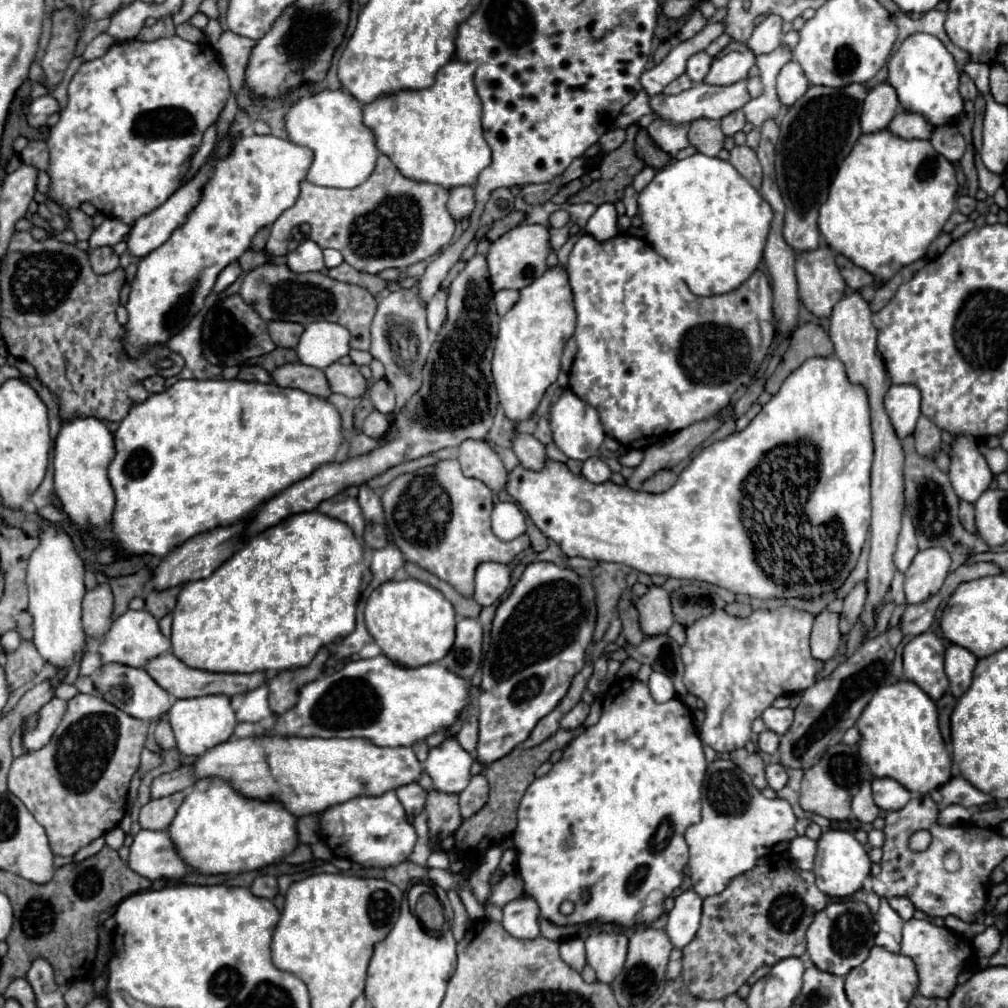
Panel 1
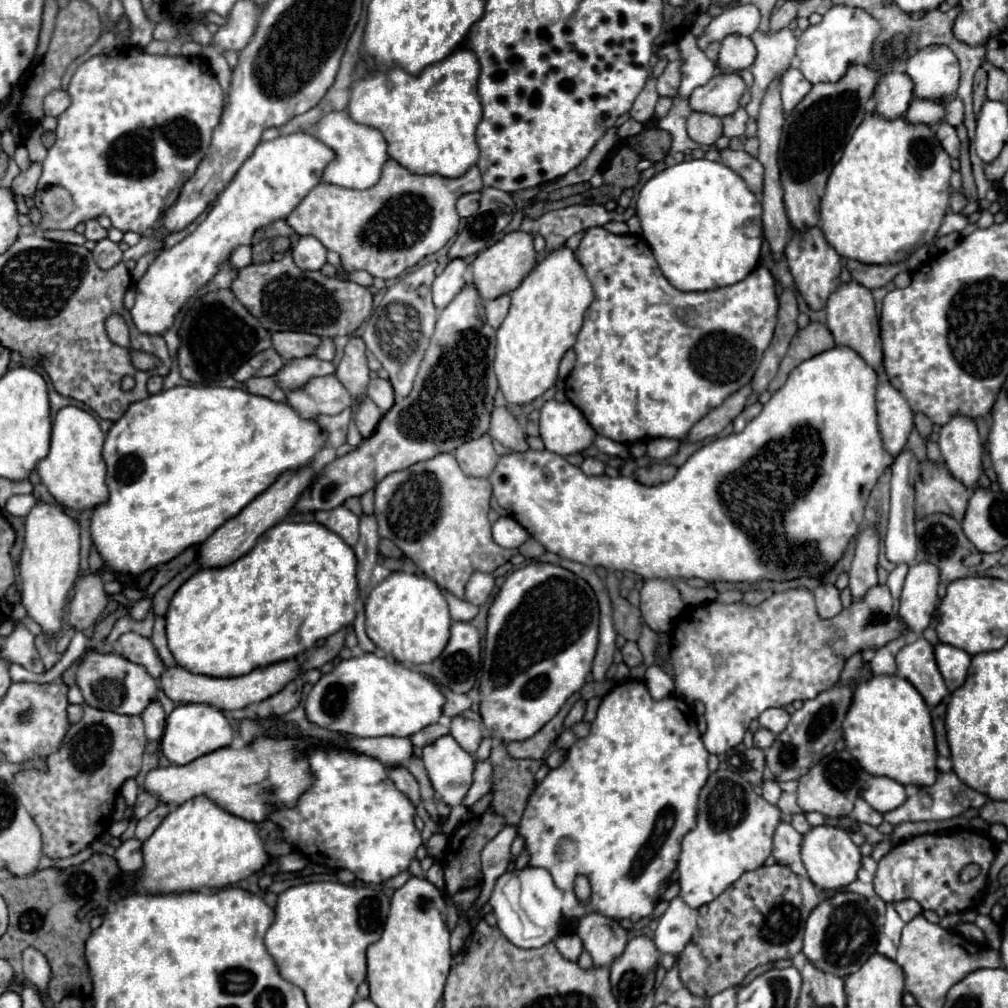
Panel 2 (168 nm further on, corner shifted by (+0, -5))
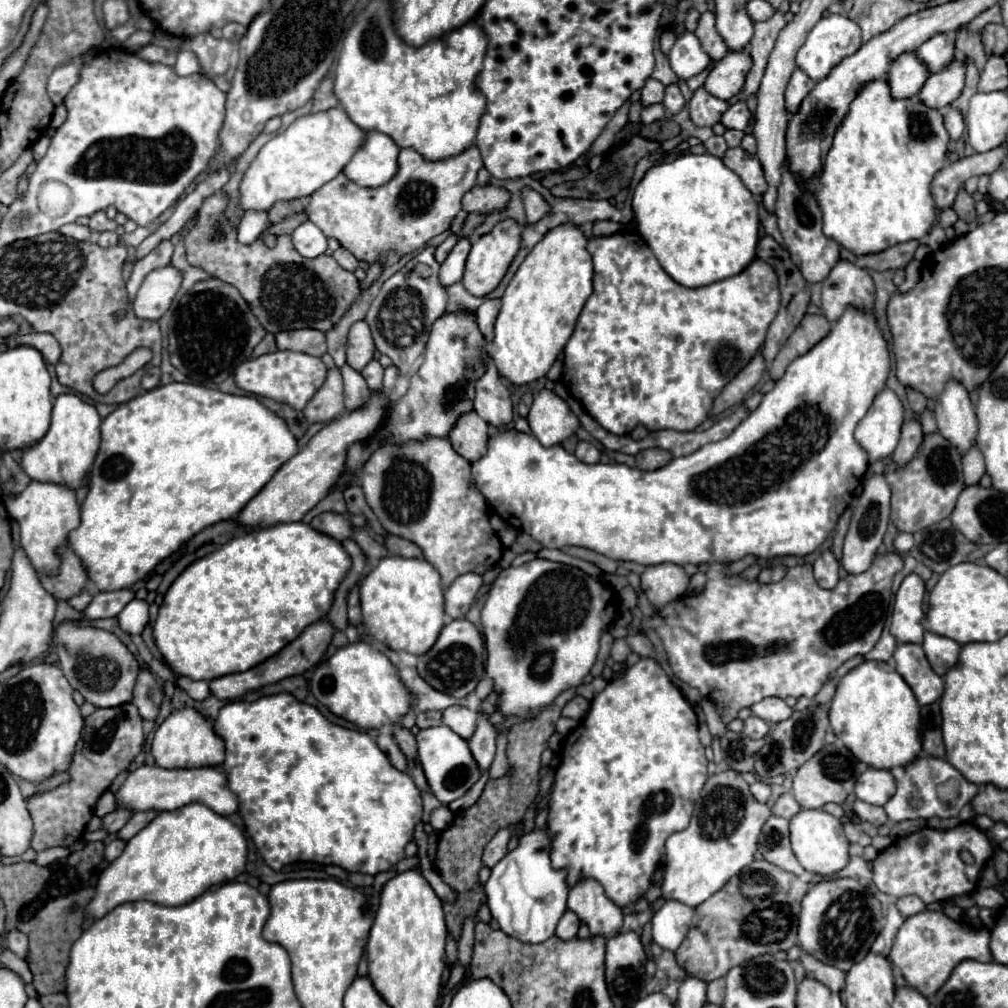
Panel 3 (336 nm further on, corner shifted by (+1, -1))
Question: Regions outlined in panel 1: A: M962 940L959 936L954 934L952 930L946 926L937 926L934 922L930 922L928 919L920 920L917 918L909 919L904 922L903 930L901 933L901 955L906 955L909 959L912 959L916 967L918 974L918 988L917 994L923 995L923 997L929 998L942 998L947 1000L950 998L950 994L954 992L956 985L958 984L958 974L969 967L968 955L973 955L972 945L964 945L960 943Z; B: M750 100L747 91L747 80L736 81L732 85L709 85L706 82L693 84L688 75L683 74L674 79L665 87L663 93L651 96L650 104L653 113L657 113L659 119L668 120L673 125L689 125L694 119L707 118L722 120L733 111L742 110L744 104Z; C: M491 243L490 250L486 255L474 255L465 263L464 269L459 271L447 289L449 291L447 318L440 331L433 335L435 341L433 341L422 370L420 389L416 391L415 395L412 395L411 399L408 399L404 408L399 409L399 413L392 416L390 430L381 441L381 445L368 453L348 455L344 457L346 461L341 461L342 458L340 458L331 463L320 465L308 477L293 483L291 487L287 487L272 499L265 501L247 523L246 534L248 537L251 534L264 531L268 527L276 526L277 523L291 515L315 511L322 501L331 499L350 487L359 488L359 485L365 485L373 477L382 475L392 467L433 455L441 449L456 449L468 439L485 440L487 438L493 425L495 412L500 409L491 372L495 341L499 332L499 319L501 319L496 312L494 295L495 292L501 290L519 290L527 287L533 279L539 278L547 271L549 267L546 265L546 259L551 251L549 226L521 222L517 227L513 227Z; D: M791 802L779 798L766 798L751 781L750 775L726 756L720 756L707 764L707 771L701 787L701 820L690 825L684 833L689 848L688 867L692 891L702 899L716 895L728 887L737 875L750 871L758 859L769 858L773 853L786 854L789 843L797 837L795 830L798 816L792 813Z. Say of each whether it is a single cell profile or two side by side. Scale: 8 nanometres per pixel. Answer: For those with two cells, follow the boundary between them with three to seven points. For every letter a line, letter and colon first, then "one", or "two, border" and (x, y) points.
A: one
B: two, border (693, 84), (676, 94), (662, 94)
C: two, border (485, 255), (489, 284), (495, 291)
D: one

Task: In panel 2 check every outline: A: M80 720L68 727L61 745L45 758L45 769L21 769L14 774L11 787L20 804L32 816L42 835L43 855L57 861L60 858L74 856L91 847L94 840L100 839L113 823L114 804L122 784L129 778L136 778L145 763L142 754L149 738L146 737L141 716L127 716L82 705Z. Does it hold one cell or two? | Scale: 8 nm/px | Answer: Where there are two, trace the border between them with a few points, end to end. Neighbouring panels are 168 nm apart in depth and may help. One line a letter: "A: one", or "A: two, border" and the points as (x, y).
A: one

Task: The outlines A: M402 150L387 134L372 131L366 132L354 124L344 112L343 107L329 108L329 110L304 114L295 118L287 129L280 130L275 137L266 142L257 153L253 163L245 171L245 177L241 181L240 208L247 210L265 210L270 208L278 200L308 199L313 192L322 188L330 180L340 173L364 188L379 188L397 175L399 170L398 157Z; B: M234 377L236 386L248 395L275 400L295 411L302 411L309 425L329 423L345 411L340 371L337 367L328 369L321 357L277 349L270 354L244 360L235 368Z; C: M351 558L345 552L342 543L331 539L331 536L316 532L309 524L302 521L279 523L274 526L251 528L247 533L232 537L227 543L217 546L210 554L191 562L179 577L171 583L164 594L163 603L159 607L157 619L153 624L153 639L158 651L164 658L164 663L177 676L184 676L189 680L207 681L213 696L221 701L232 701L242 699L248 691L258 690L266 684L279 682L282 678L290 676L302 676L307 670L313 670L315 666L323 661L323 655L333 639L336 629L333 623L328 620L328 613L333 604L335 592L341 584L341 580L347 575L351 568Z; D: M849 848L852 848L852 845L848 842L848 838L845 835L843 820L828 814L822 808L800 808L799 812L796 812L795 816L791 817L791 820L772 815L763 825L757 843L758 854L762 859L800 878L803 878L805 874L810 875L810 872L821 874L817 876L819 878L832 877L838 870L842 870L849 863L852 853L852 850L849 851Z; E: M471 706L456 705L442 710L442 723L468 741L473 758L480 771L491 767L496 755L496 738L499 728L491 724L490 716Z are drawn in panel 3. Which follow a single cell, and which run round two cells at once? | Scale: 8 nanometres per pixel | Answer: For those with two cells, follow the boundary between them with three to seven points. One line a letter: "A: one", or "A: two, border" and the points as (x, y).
A: two, border (368, 133), (363, 143), (341, 170), (342, 172)
B: two, border (328, 369), (322, 385), (302, 411)
C: two, border (326, 616), (310, 623), (297, 637), (261, 663), (245, 671), (221, 675), (208, 682)
D: two, border (790, 820), (788, 822), (790, 849), (798, 863), (807, 873)
E: two, border (478, 712), (474, 730), (468, 741)

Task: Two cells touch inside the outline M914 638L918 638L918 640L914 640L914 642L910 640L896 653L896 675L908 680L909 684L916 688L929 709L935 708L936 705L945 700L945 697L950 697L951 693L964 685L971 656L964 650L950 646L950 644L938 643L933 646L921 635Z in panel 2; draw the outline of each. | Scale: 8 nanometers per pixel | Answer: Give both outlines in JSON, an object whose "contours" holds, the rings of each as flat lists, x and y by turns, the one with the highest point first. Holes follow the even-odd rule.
{"contours":[[[923,636,910,640,896,653,896,675,908,680,924,698,929,709,950,697,948,687,936,662,933,646]],[[943,643,936,644,934,652,946,687,948,687,950,694,954,693,957,688,961,688,961,685,964,685,971,663,971,656,964,650,960,650,960,648]]]}

